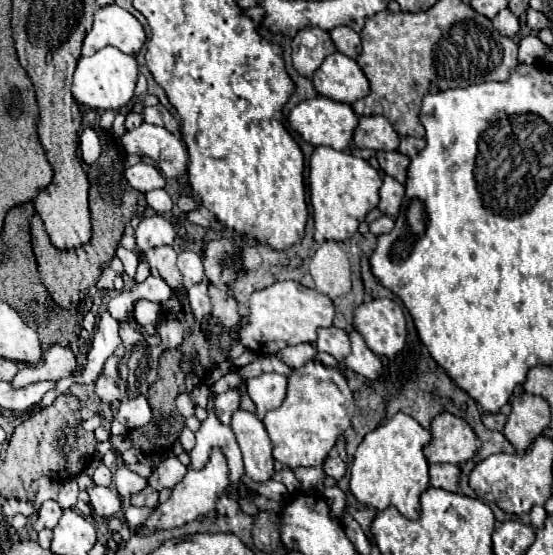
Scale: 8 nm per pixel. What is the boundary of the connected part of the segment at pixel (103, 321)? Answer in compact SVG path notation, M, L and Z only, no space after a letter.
M102 311L98 325L94 329L92 335L92 345L90 345L90 353L88 353L88 363L84 367L82 373L78 375L70 375L66 379L60 379L56 383L54 389L50 389L44 397L42 397L42 407L48 407L54 403L54 399L62 393L66 393L74 383L94 383L98 379L98 375L102 373L102 367L106 363L106 359L116 351L116 347L120 345L120 335L118 335L118 321L108 313Z

